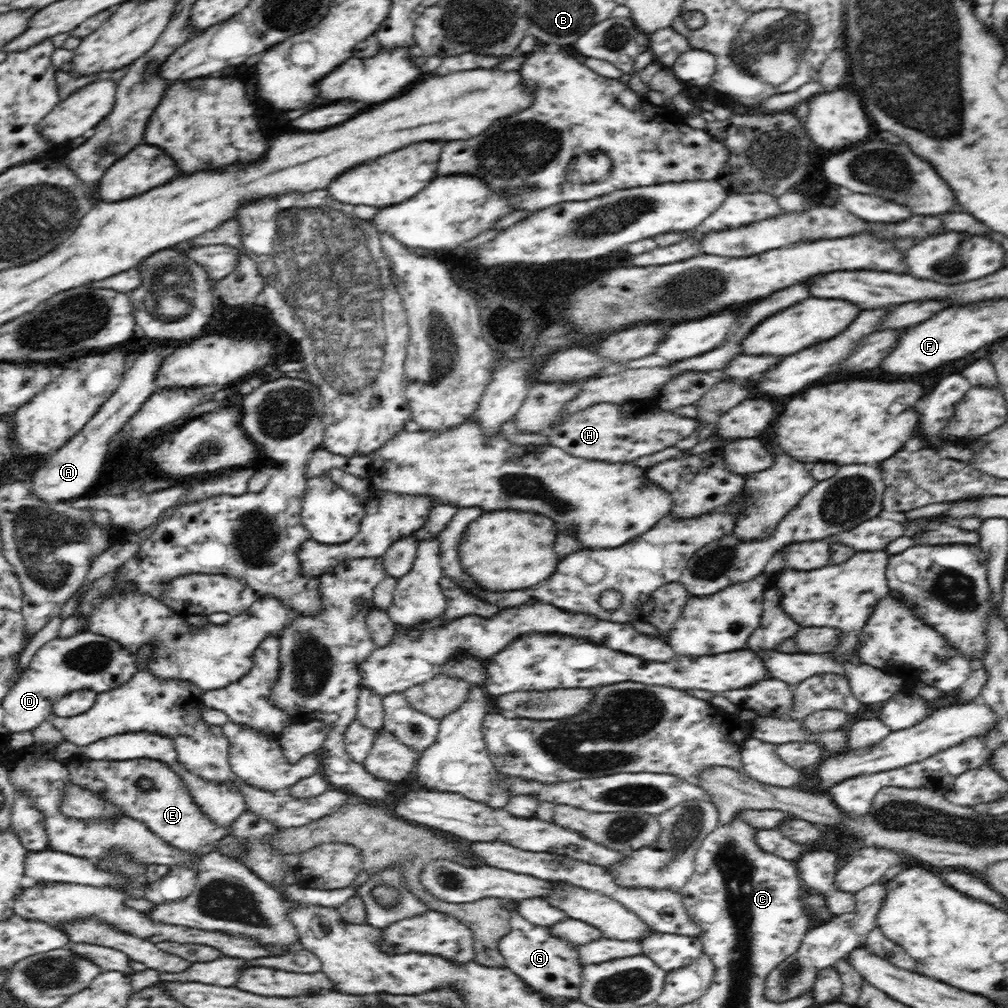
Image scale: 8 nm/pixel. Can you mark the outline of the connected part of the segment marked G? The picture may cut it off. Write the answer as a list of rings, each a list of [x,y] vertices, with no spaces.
[[[518,908],[510,911],[511,932],[498,942],[498,950],[505,959],[505,965],[520,977],[531,990],[545,998],[573,1000],[578,998],[583,966],[578,959],[578,944],[566,942],[550,933],[548,927],[538,927],[518,915]]]

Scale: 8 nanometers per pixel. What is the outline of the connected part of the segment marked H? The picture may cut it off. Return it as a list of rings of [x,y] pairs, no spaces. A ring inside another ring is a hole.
[[[644,399],[622,404],[592,404],[580,412],[574,412],[561,425],[548,430],[546,435],[549,446],[560,448],[570,456],[614,464],[630,463],[632,460],[674,447],[680,440],[694,434],[698,428],[699,422],[696,419],[681,418],[670,410],[662,410],[655,401]]]

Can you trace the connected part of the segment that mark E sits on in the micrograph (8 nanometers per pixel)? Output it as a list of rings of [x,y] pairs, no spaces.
[[[79,755],[65,761],[68,767],[70,782],[100,794],[102,799],[112,803],[124,814],[143,822],[159,838],[172,846],[194,855],[208,854],[215,850],[217,842],[229,834],[228,828],[214,824],[192,800],[183,780],[164,762],[141,758],[136,760],[92,760]]]

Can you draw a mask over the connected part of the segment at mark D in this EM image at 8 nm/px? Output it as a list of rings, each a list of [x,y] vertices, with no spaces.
[[[88,631],[68,638],[56,637],[36,651],[28,667],[1,700],[6,712],[3,725],[10,734],[33,731],[53,713],[54,704],[66,694],[76,690],[108,692],[126,684],[136,673],[135,656],[116,640]]]

